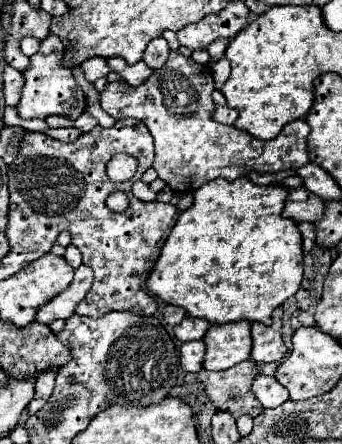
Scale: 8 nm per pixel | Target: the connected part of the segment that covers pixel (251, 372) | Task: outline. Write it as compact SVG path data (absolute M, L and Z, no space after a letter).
M242 361L242 363L238 363L238 365L234 365L232 369L226 369L226 371L202 369L197 373L197 380L204 385L208 399L214 403L214 407L218 411L232 411L232 415L236 415L236 419L240 415L256 417L264 411L264 407L260 405L260 401L252 393L252 383L254 383L256 377L258 377L258 367L252 361Z

